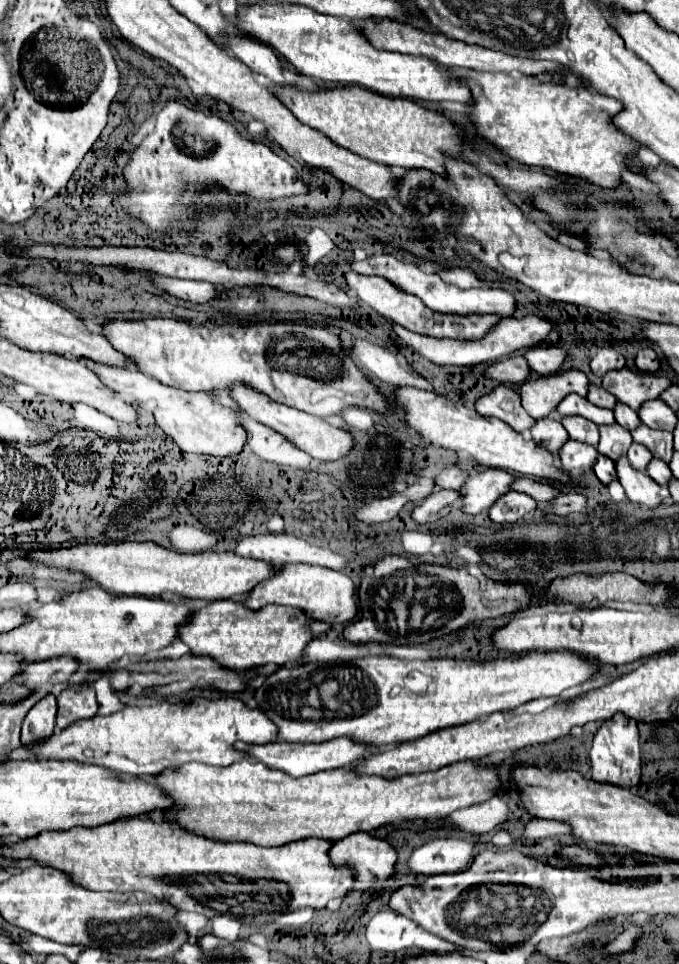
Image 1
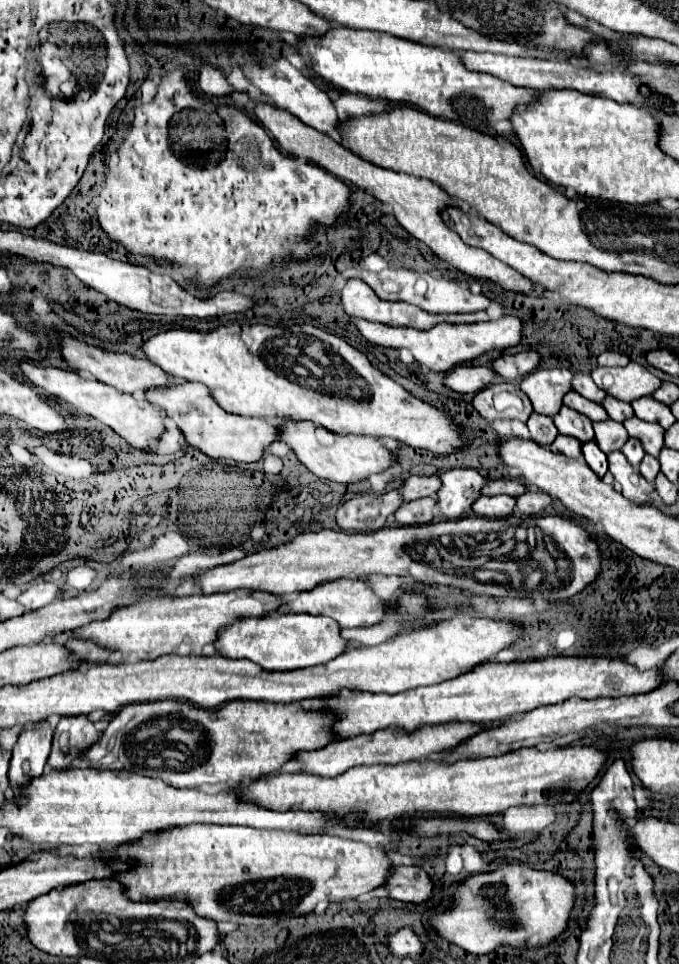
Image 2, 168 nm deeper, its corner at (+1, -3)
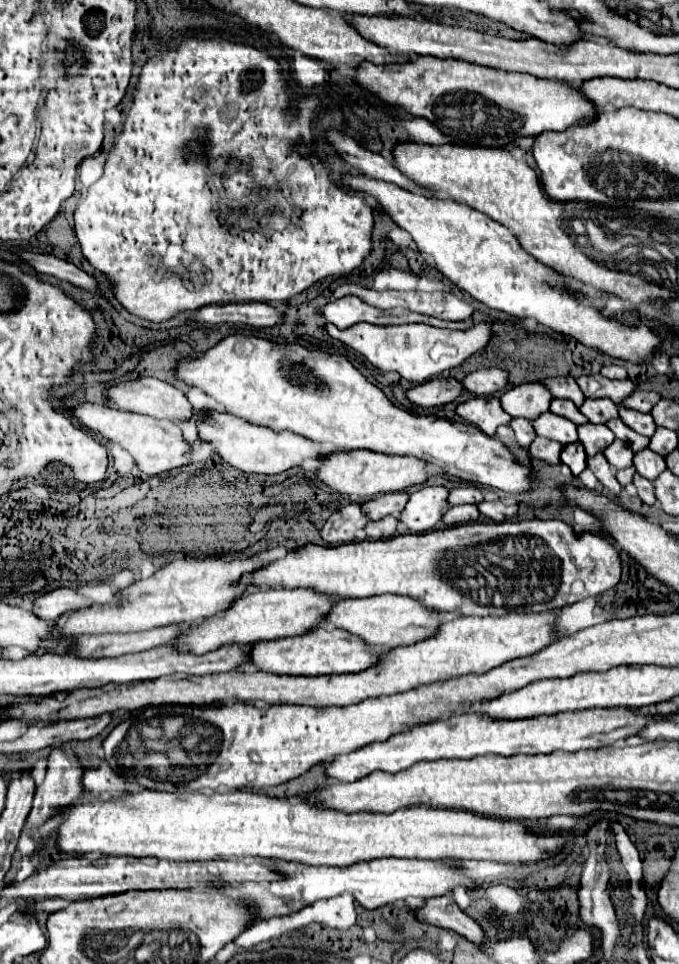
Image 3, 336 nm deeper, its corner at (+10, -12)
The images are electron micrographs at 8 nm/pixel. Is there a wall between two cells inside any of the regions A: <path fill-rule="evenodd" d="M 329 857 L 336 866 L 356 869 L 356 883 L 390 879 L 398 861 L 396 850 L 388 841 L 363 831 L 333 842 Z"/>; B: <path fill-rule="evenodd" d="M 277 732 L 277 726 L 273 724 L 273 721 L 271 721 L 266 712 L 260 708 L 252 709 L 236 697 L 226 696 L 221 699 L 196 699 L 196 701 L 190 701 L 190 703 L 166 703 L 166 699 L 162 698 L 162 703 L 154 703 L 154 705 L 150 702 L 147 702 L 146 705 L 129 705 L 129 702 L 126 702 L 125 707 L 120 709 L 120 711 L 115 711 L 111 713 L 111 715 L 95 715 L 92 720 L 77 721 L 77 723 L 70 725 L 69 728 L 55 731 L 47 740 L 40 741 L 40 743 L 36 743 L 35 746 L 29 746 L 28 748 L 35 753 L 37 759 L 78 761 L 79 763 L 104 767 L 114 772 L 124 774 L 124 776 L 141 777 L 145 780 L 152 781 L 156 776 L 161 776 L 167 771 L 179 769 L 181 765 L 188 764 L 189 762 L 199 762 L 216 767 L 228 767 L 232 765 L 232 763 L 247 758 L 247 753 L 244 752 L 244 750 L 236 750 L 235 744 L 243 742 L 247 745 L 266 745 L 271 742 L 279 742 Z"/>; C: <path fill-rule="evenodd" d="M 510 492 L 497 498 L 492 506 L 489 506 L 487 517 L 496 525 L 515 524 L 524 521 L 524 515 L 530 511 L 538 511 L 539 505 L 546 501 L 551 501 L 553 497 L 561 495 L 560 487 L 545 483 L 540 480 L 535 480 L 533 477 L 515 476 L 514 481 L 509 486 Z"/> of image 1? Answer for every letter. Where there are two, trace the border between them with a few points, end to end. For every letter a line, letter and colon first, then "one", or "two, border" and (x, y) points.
A: one
B: one
C: two, border (510, 492), (512, 490), (523, 492), (531, 496), (538, 505)

